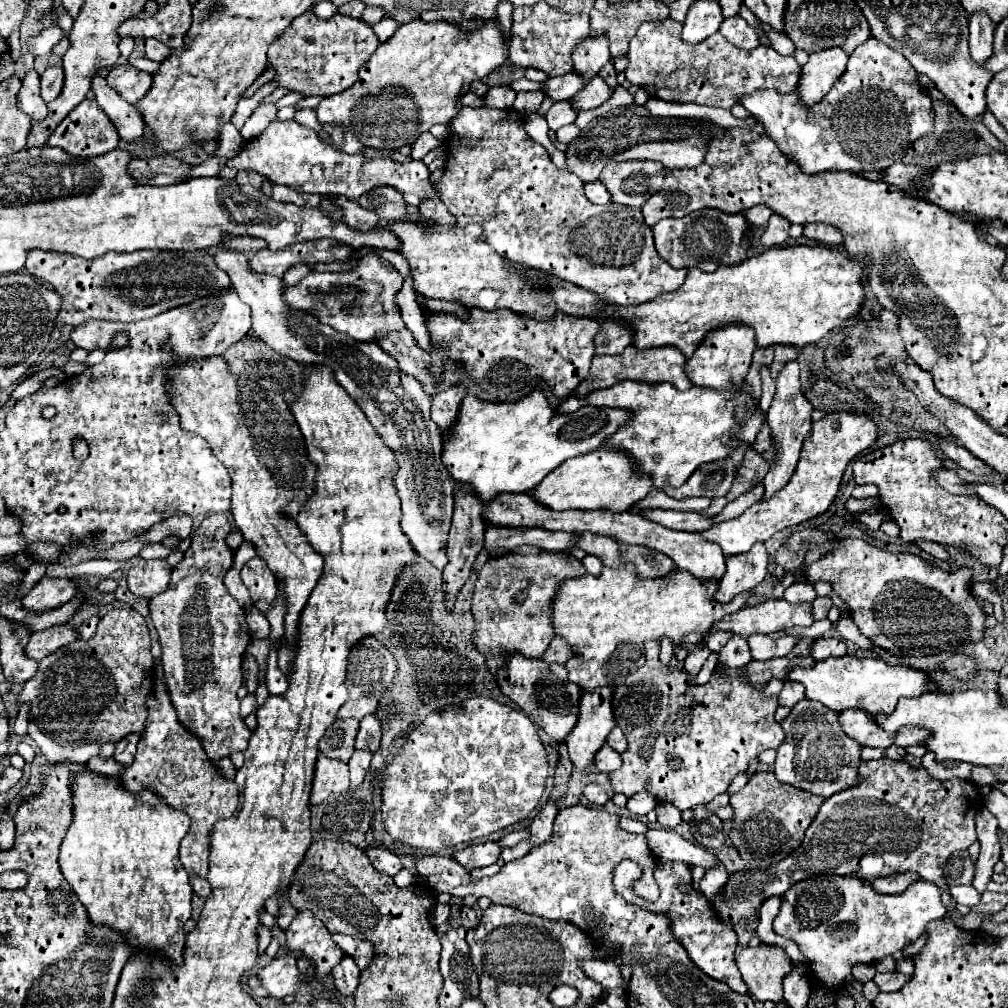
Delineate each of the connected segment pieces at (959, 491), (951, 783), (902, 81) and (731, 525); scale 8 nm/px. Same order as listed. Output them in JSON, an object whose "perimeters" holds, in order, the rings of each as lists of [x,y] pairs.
{"perimeters":[[[[941,468],[941,470],[933,470],[931,472],[931,476],[935,476],[935,480],[937,480],[937,484],[939,486],[943,486],[945,490],[949,490],[951,494],[955,495],[969,495],[972,497],[977,497],[975,491],[969,488],[953,470],[949,470],[949,468]]],[[[885,758],[861,762],[859,778],[861,780],[855,788],[837,792],[835,796],[829,796],[823,802],[817,818],[811,822],[811,826],[805,832],[803,844],[797,850],[793,850],[787,858],[783,858],[777,866],[769,870],[735,872],[729,876],[729,882],[725,884],[723,892],[711,900],[713,908],[717,910],[717,916],[725,924],[743,926],[745,930],[751,930],[747,922],[753,922],[755,910],[763,904],[763,898],[769,898],[775,894],[781,896],[795,882],[805,880],[809,876],[827,874],[827,872],[841,874],[841,876],[855,876],[867,882],[881,876],[891,876],[897,872],[919,872],[921,878],[949,892],[949,886],[945,884],[945,878],[943,878],[943,866],[955,850],[967,850],[977,840],[975,816],[979,808],[983,806],[983,796],[979,792],[979,786],[963,778],[937,782],[927,774],[925,768],[915,770],[903,760],[891,762]]],[[[875,38],[853,50],[845,72],[835,80],[827,96],[809,110],[799,104],[797,92],[783,96],[775,90],[743,96],[741,104],[807,174],[823,170],[881,172],[901,160],[905,150],[933,128],[931,100],[927,90],[917,84],[915,68],[911,68],[901,52]]],[[[841,412],[841,414],[827,414],[823,416],[819,422],[813,422],[813,430],[809,440],[805,440],[803,444],[803,452],[801,452],[801,460],[797,464],[795,474],[791,476],[791,480],[787,482],[787,486],[783,486],[779,492],[775,492],[775,496],[759,500],[759,504],[753,504],[751,508],[747,508],[747,512],[743,512],[743,516],[737,516],[735,520],[727,520],[723,524],[715,524],[709,530],[701,532],[705,540],[717,542],[723,548],[725,556],[737,556],[747,552],[755,542],[767,542],[775,532],[797,526],[801,522],[807,522],[819,514],[823,514],[835,500],[837,496],[837,486],[841,482],[841,476],[847,468],[847,464],[863,450],[867,450],[877,438],[877,426],[871,418],[861,416],[861,414],[849,414],[849,412]]]]}

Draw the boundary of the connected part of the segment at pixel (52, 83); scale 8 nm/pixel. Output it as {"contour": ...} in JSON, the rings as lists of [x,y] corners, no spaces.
{"contour":[[[51,66],[41,76],[41,98],[45,102],[53,102],[63,88],[63,68]]]}

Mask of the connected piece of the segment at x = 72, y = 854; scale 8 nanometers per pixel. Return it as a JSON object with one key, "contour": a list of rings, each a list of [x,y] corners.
{"contour":[[[79,774],[71,784],[73,790],[73,824],[61,844],[59,866],[75,890],[81,904],[87,908],[95,926],[107,926],[125,936],[125,942],[135,952],[157,952],[169,964],[183,964],[183,926],[191,918],[189,874],[179,862],[179,844],[189,828],[189,816],[175,812],[157,794],[131,794],[123,790],[117,778]]]}

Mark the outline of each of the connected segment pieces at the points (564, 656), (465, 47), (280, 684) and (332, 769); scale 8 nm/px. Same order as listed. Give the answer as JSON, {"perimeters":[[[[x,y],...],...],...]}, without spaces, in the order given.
{"perimeters":[[[[553,638],[551,640],[551,644],[549,644],[549,648],[545,650],[545,654],[541,656],[541,660],[545,660],[545,662],[559,662],[559,664],[565,664],[567,660],[569,660],[569,656],[571,656],[571,648],[569,648],[569,644],[565,644],[561,638]]],[[[413,20],[399,26],[399,30],[387,42],[379,44],[379,48],[367,60],[365,72],[363,68],[359,68],[359,78],[351,88],[335,96],[325,96],[315,112],[317,118],[325,124],[335,122],[351,130],[365,146],[397,150],[401,146],[411,146],[419,138],[419,134],[427,132],[433,124],[447,124],[447,120],[451,120],[451,116],[459,112],[459,98],[469,92],[471,82],[483,80],[507,58],[509,50],[497,22],[487,22],[469,36],[465,36],[457,26],[449,22],[429,24],[423,20]]],[[[279,640],[271,646],[269,652],[269,662],[267,662],[267,690],[271,696],[281,696],[283,692],[287,692],[287,678],[283,676],[283,672],[277,668],[277,650],[281,648]]],[[[319,754],[317,764],[315,764],[315,776],[313,776],[313,786],[311,786],[311,798],[309,802],[321,804],[327,800],[331,794],[345,792],[349,788],[349,768],[341,760],[331,760],[323,754]]]]}

